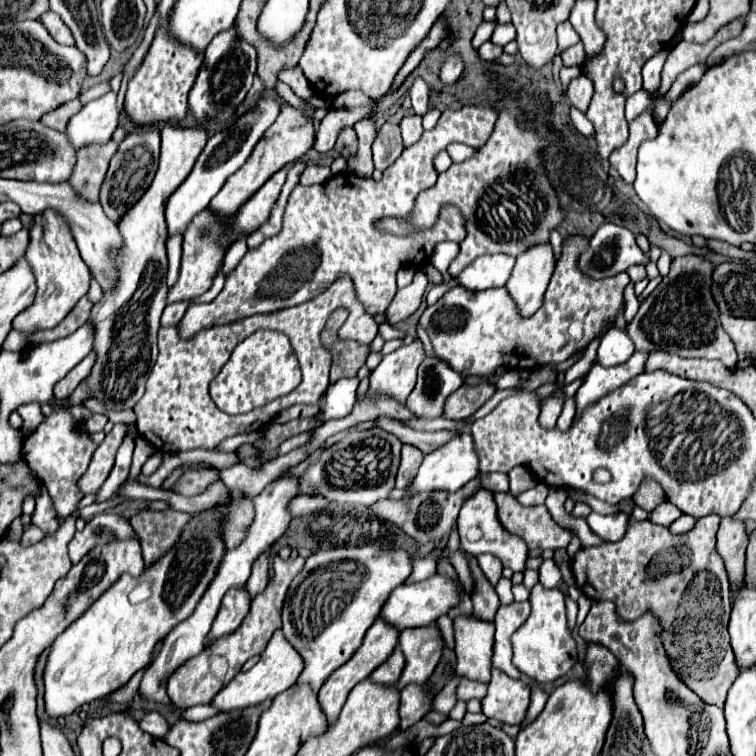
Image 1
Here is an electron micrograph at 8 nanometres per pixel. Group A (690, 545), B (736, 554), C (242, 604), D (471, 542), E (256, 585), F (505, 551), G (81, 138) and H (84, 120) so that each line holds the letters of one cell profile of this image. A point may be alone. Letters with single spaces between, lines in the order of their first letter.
A
B
C
D F
E
G H

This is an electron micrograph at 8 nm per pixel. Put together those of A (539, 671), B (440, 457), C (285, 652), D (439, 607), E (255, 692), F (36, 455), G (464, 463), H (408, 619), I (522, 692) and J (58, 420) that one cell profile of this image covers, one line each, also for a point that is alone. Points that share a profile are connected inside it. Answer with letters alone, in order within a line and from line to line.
A
B G
C E
D H
F J
I

